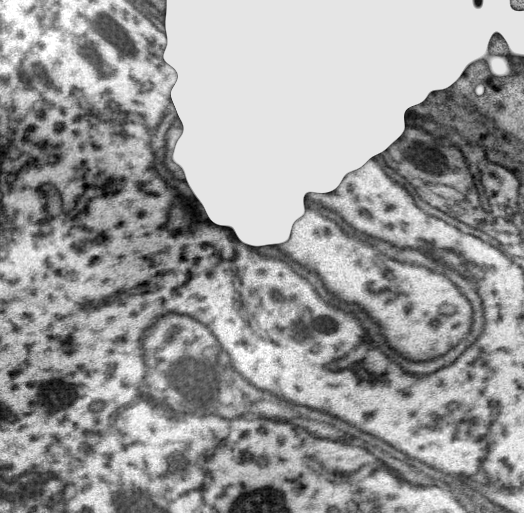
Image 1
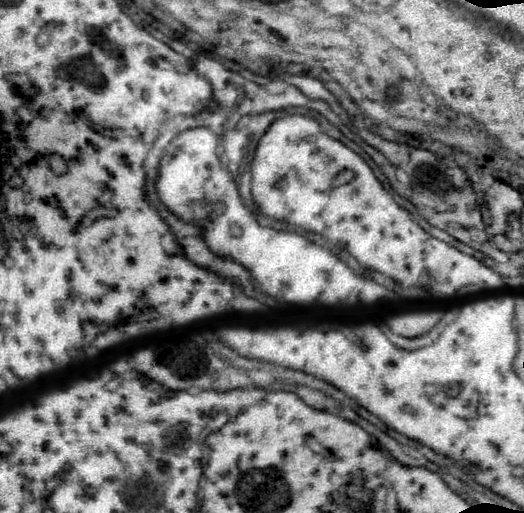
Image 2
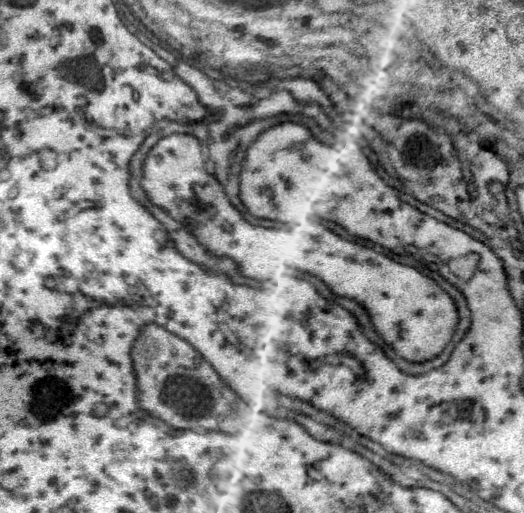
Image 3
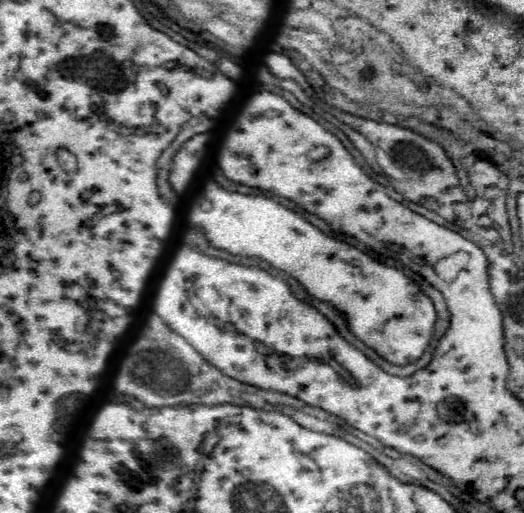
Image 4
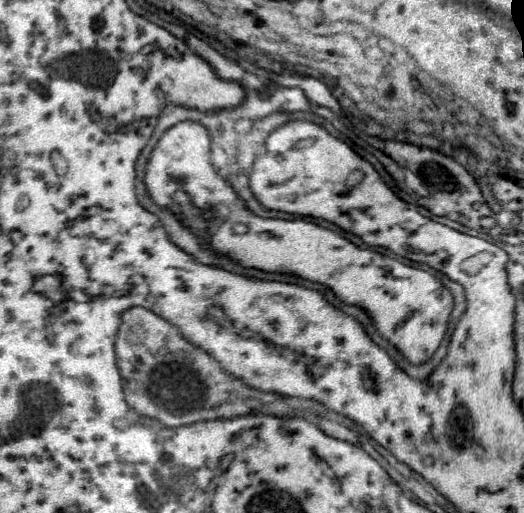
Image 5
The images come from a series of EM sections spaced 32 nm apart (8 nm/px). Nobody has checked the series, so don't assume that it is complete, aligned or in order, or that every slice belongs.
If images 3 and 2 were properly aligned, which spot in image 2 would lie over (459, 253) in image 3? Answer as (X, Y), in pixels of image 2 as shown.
(466, 281)

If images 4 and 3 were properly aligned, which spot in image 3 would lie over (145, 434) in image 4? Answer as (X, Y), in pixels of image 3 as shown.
(166, 454)

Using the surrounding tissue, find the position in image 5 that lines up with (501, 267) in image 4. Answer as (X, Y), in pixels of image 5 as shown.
(522, 263)

